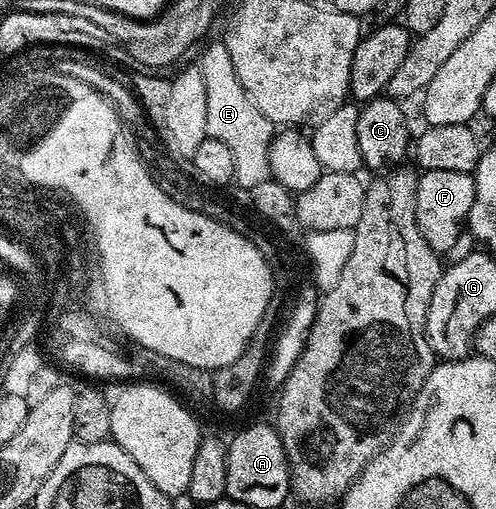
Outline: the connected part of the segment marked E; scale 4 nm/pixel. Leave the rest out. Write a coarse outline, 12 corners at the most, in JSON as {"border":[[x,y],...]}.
{"border":[[223,42],[198,60],[206,130],[244,190],[269,179],[274,125],[246,94]]}

